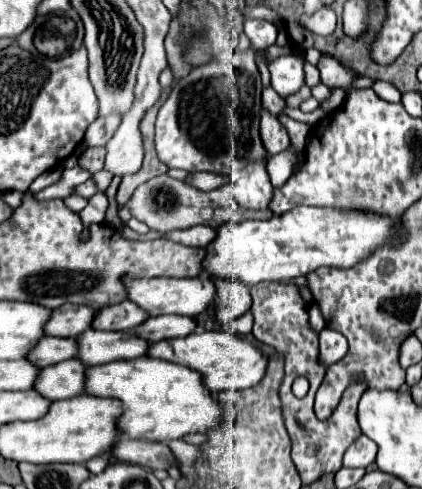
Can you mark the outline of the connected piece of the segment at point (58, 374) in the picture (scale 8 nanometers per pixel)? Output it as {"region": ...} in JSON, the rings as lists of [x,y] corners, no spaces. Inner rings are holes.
{"region":[[[78,358],[48,366],[40,372],[40,382],[36,382],[36,388],[48,400],[80,396],[86,392],[86,368],[88,366]]]}

